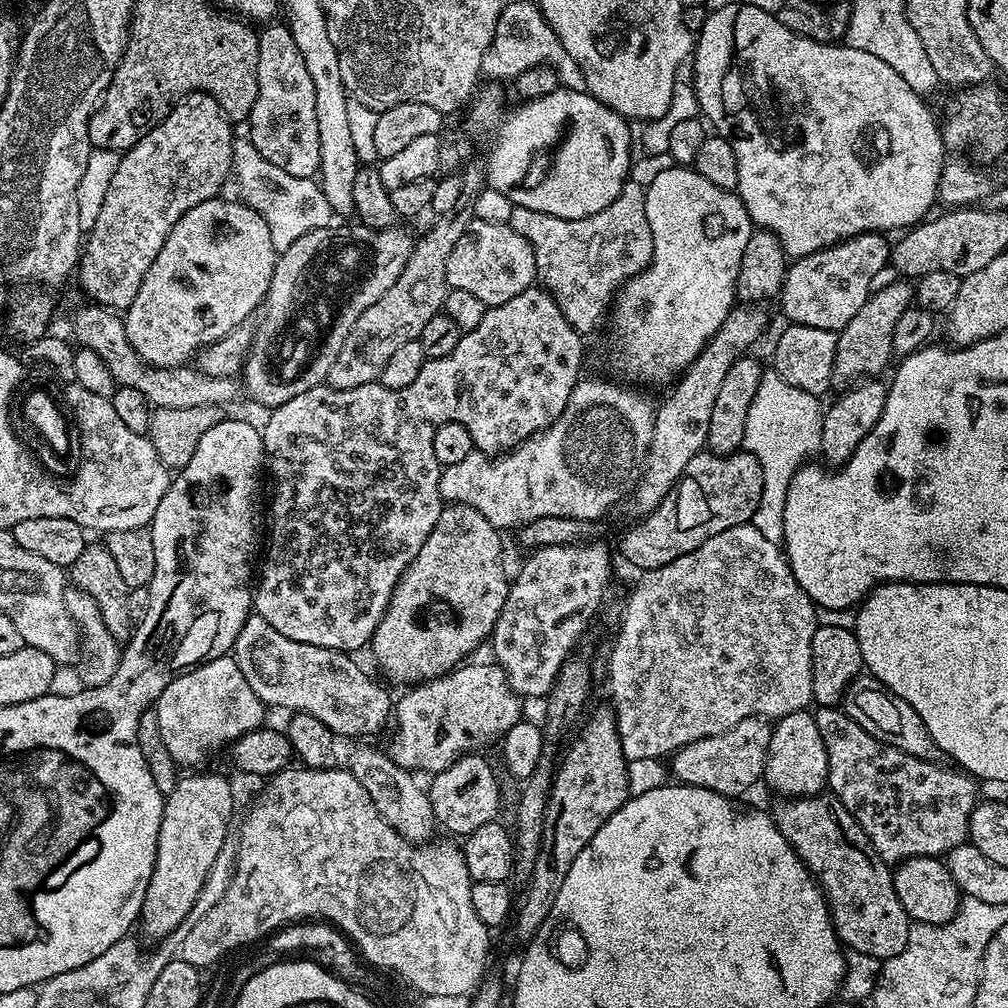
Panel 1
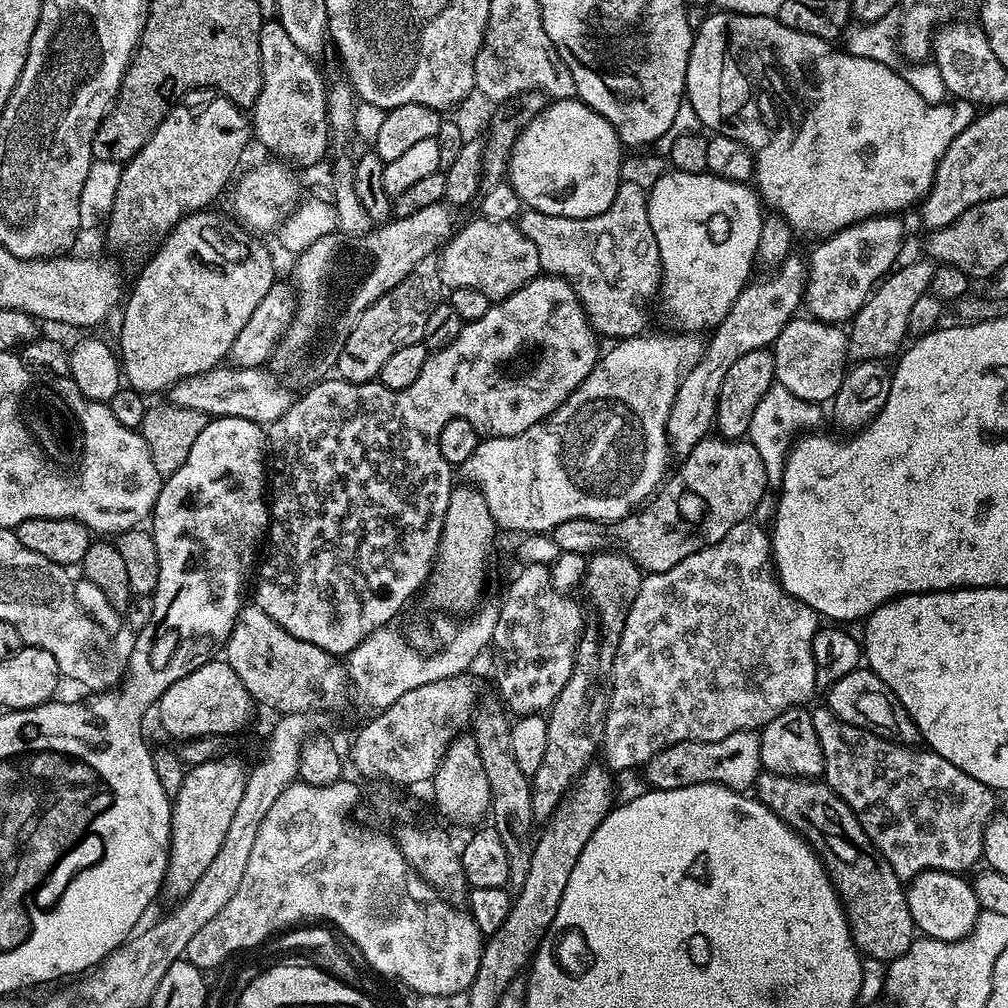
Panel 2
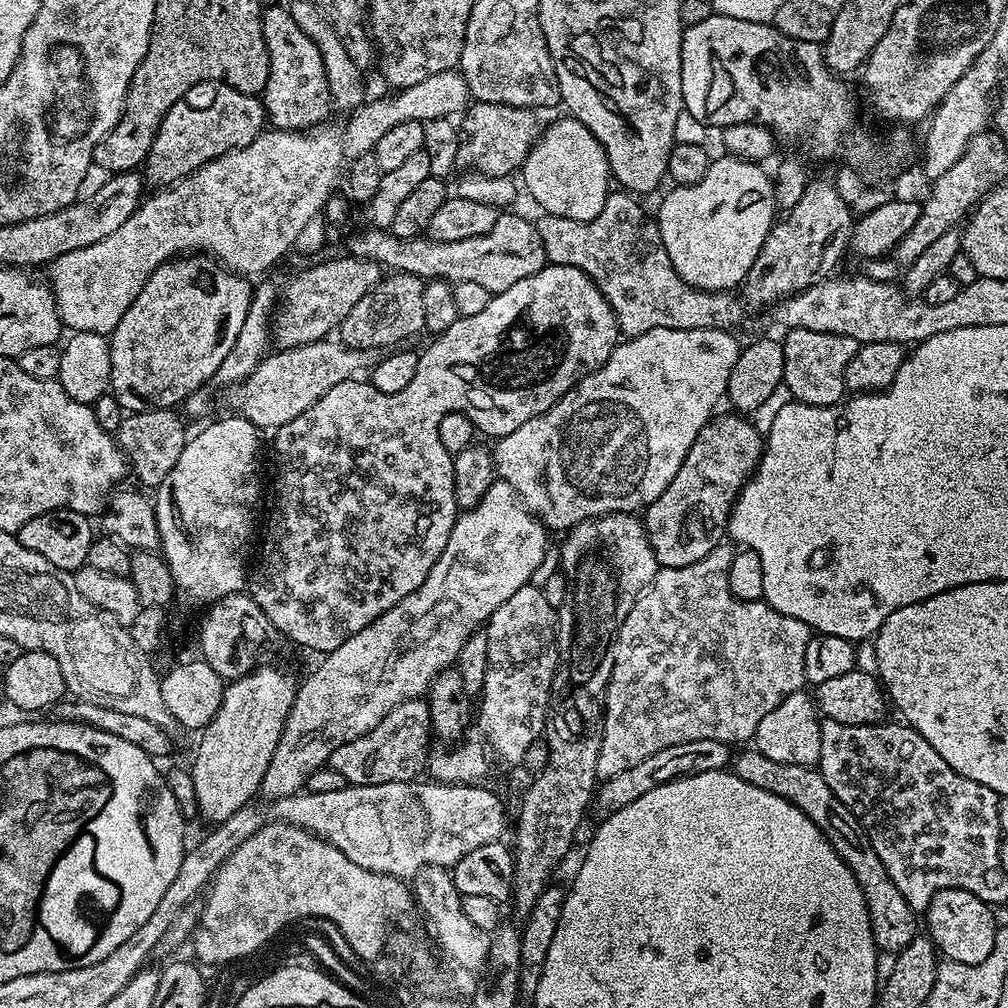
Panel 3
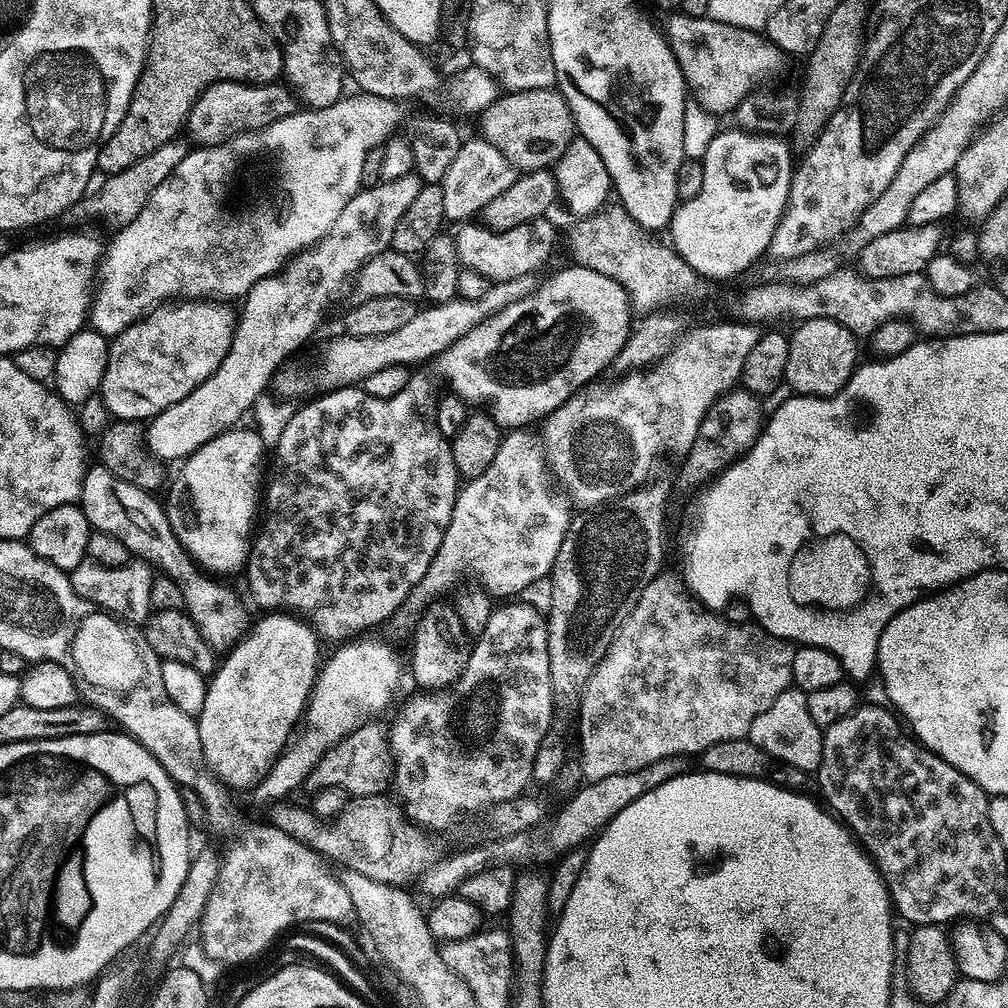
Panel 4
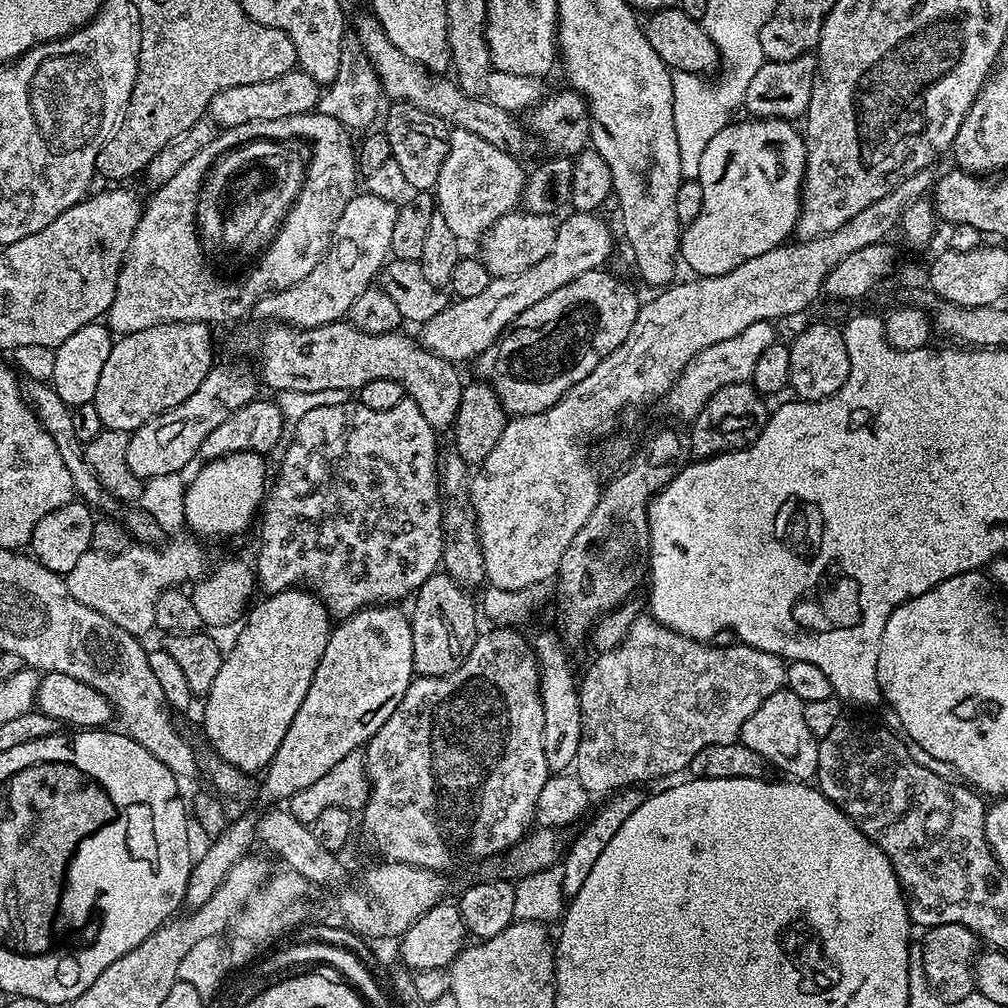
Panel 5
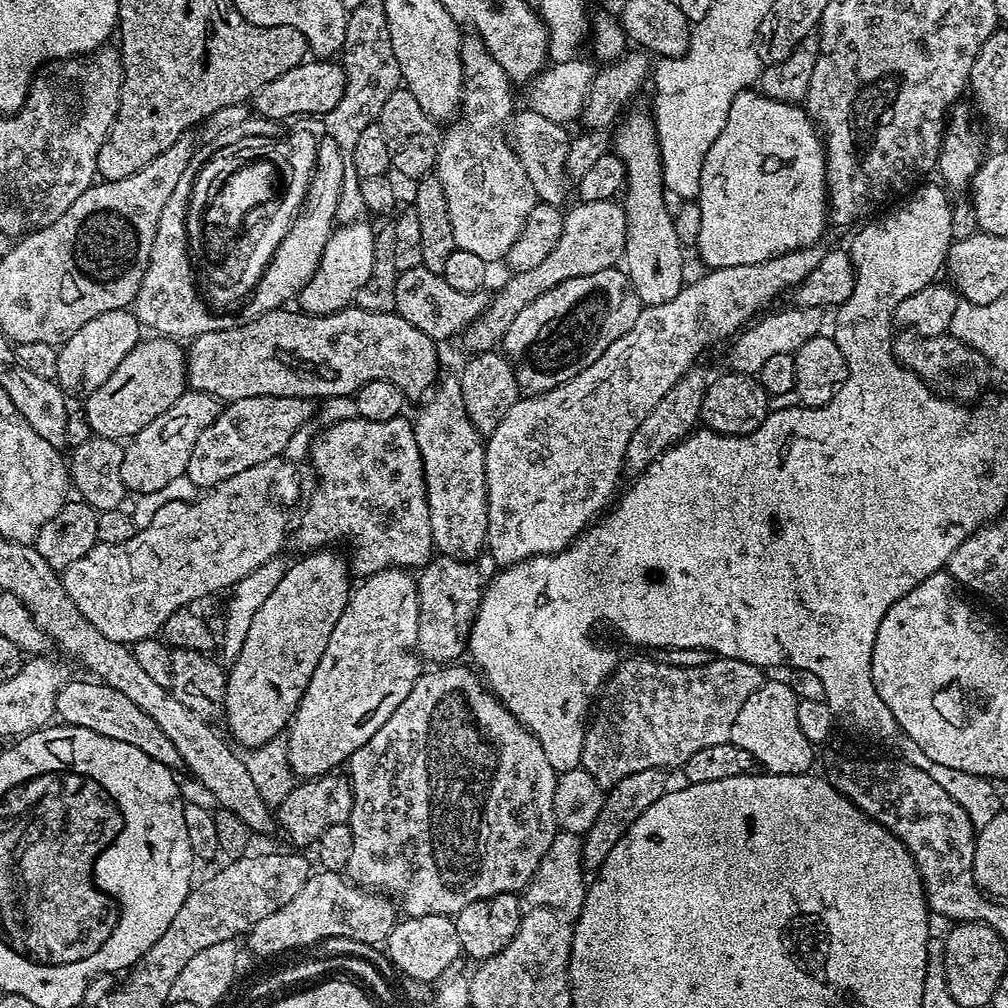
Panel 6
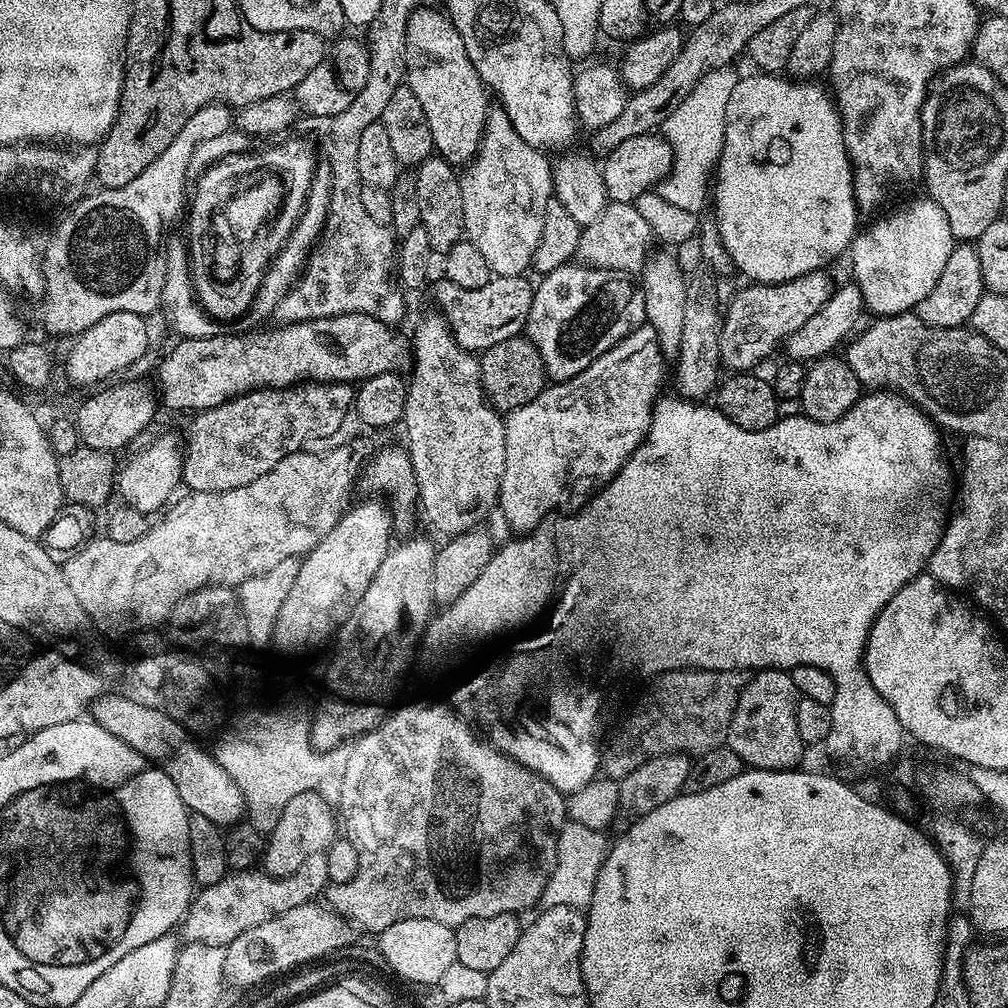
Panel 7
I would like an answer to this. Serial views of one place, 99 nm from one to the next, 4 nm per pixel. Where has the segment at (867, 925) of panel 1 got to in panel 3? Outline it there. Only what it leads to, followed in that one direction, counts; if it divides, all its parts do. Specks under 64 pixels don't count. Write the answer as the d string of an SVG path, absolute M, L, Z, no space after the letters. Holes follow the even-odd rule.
M749 750L749 752L735 753L731 761L730 770L738 778L758 786L758 790L766 790L786 798L814 826L822 830L822 834L834 846L838 858L846 862L846 866L854 874L862 894L866 898L866 906L870 914L872 923L872 933L877 949L881 952L900 953L912 939L918 935L916 929L917 913L913 912L912 907L898 894L898 886L886 874L886 866L882 866L882 858L874 854L874 846L870 846L868 835L857 820L856 816L843 802L826 786L826 778L815 767L807 768L797 764L787 764L786 762L774 762L774 758L766 758L761 752Z

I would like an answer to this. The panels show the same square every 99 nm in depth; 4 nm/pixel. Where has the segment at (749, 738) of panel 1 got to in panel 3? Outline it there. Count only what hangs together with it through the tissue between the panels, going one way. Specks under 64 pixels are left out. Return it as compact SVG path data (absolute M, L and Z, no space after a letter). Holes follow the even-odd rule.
M698 738L698 742L678 742L678 746L666 746L666 750L658 750L658 754L650 754L650 758L638 762L638 766L630 766L630 770L622 770L622 774L614 774L614 778L603 781L594 793L594 808L600 814L611 814L630 806L630 802L638 802L642 794L650 794L659 784L669 784L682 776L697 776L707 772L723 772L729 767L734 752L731 747L714 738Z

